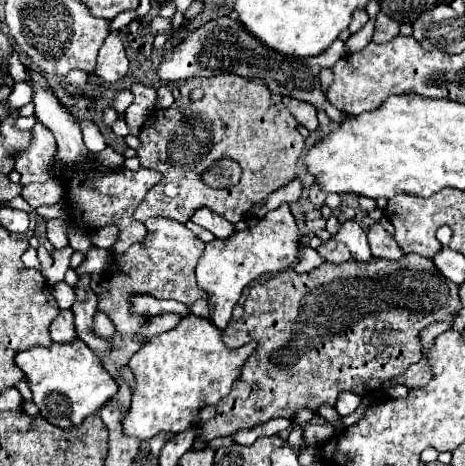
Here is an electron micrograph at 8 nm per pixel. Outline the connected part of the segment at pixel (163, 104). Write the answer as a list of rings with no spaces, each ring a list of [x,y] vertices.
[[[178,80],[175,82],[170,82],[166,86],[161,86],[158,89],[158,98],[157,98],[157,104],[160,108],[168,108],[170,105],[172,105],[175,101],[172,90],[173,88],[178,88],[179,86],[185,84],[187,80]]]

